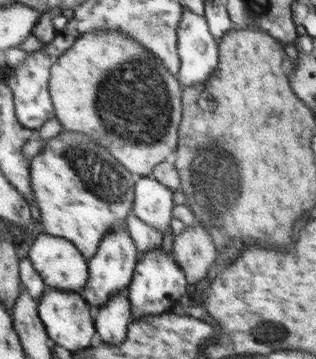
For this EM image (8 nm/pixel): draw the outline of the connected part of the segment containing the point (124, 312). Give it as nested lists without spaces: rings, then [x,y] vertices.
[[[128,291],[122,292],[101,306],[98,313],[98,333],[106,343],[122,343],[128,333],[128,325],[132,321],[132,302]]]

